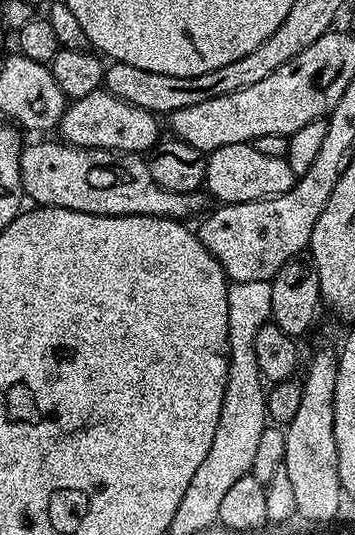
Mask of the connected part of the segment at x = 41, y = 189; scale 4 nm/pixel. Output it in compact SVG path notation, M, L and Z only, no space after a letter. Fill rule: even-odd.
M46 140L43 144L27 143L22 149L20 158L22 191L29 199L30 196L34 199L35 205L76 210L97 216L167 216L173 220L186 222L191 219L189 216L196 215L206 204L207 197L201 191L177 192L164 190L164 186L156 186L141 155L116 152L113 148L73 148L68 143L54 140Z

